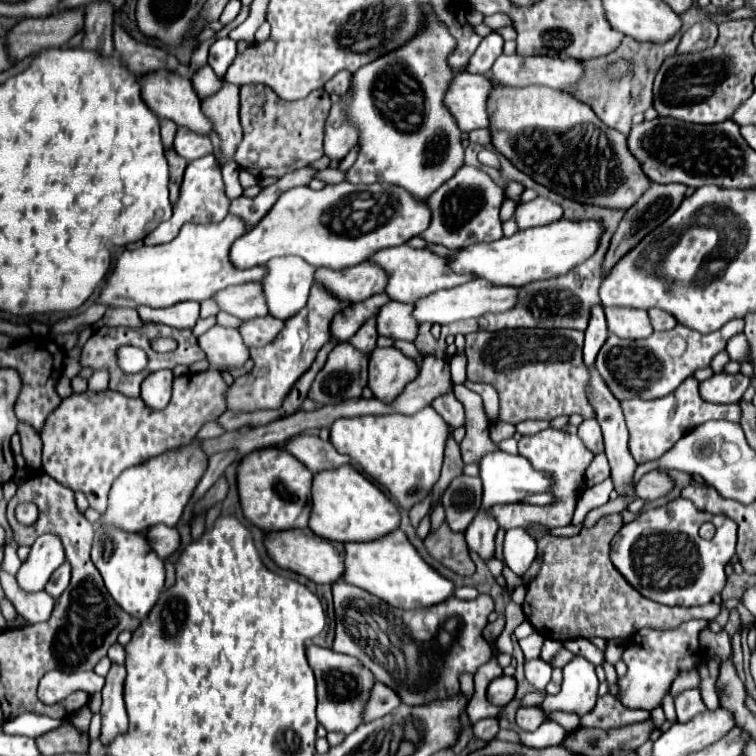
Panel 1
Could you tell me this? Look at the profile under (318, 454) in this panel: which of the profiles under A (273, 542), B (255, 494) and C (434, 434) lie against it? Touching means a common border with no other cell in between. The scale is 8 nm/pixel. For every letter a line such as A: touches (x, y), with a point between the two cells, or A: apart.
A: apart
B: touches (300, 461)
C: touches (341, 452)

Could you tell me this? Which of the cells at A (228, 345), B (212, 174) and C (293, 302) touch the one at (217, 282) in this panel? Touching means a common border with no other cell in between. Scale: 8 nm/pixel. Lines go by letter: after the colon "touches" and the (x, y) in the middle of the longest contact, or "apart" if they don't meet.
A: apart
B: touches (182, 226)
C: touches (263, 273)

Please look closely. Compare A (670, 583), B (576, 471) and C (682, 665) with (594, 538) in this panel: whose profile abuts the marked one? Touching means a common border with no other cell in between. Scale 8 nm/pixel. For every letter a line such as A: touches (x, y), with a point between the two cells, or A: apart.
A: touches (638, 590)
B: touches (538, 523)
C: touches (668, 629)

